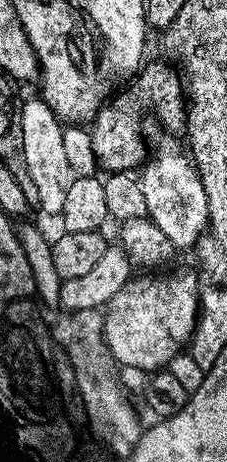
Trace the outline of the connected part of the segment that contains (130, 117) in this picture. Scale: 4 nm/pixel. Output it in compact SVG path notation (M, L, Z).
M154 61L151 65L149 62L133 82L134 93L128 94L126 101L115 100L113 103L103 105L94 118L92 122L94 152L97 160L107 165L107 170L137 170L146 164L148 143L146 147L146 141L142 138L142 108L145 107L146 101L158 112L159 119L171 129L167 129L171 134L178 135L185 130L188 101L184 96L184 81L173 64L162 61Z

